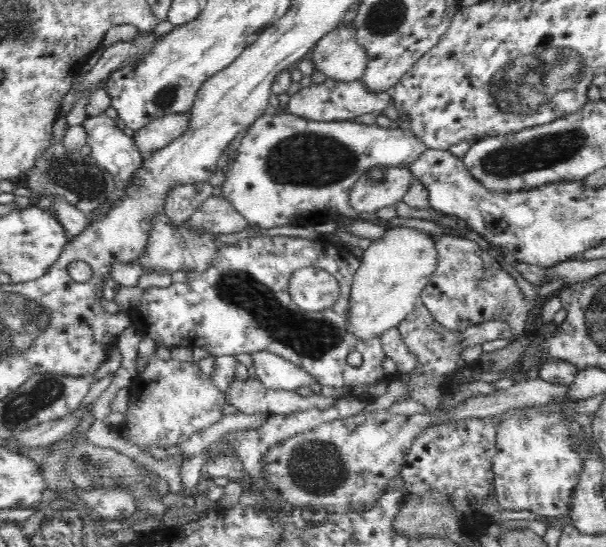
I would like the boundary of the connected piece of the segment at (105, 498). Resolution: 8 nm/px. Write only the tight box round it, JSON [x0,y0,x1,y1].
[75,489,139,522]

